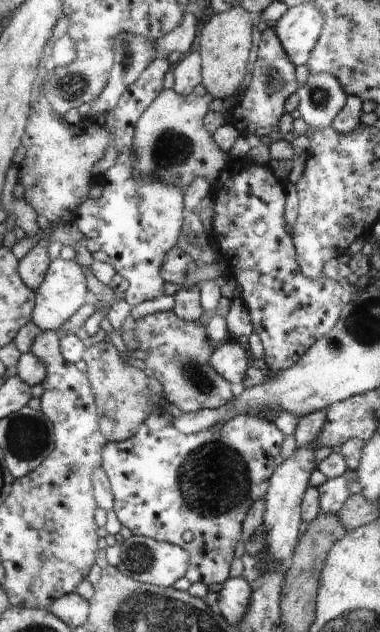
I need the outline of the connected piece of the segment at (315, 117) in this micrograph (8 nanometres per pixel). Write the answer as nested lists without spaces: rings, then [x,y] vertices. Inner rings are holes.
[[[309,66],[307,70],[309,74],[295,92],[295,96],[299,98],[297,112],[307,126],[313,126],[317,130],[329,128],[337,112],[345,106],[345,90],[331,74],[311,72]]]

